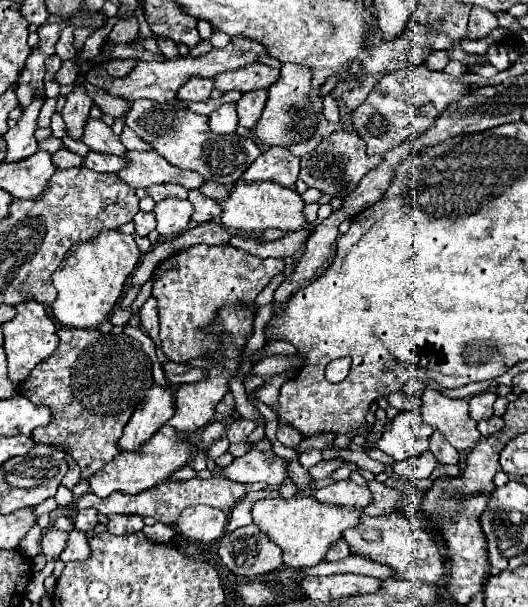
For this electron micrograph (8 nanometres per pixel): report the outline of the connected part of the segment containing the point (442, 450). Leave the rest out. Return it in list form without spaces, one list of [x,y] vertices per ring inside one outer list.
[[[434,430],[434,434],[430,436],[430,450],[438,462],[458,464],[458,450],[454,450],[452,444],[446,444],[446,438],[438,430]]]

